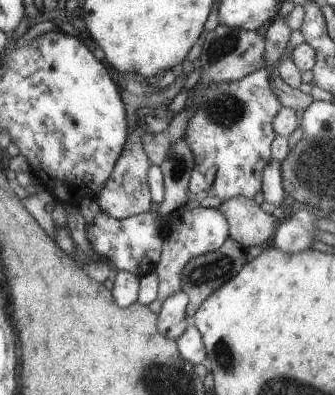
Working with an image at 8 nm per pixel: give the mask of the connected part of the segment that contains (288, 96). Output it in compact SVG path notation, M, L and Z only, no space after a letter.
M289 46L285 47L282 55L280 55L275 64L267 67L268 73L270 73L270 87L272 87L272 93L276 95L276 99L278 99L278 103L280 103L282 109L288 107L294 109L294 111L298 111L298 109L305 110L313 101L310 94L300 92L298 88L292 89L291 87L288 87L288 85L282 81L280 75L276 73L278 61L280 61L282 57L290 57L290 53L292 53L292 48Z

